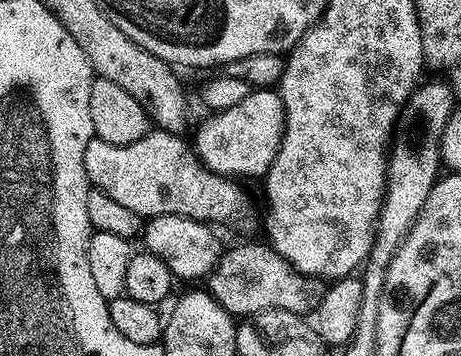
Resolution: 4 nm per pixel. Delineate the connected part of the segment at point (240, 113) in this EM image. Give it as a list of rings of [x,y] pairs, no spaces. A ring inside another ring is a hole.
[[[252,89],[241,104],[233,104],[233,108],[225,108],[207,117],[211,118],[205,119],[195,134],[195,157],[223,179],[262,179],[277,156],[285,132],[285,104],[278,89]]]

